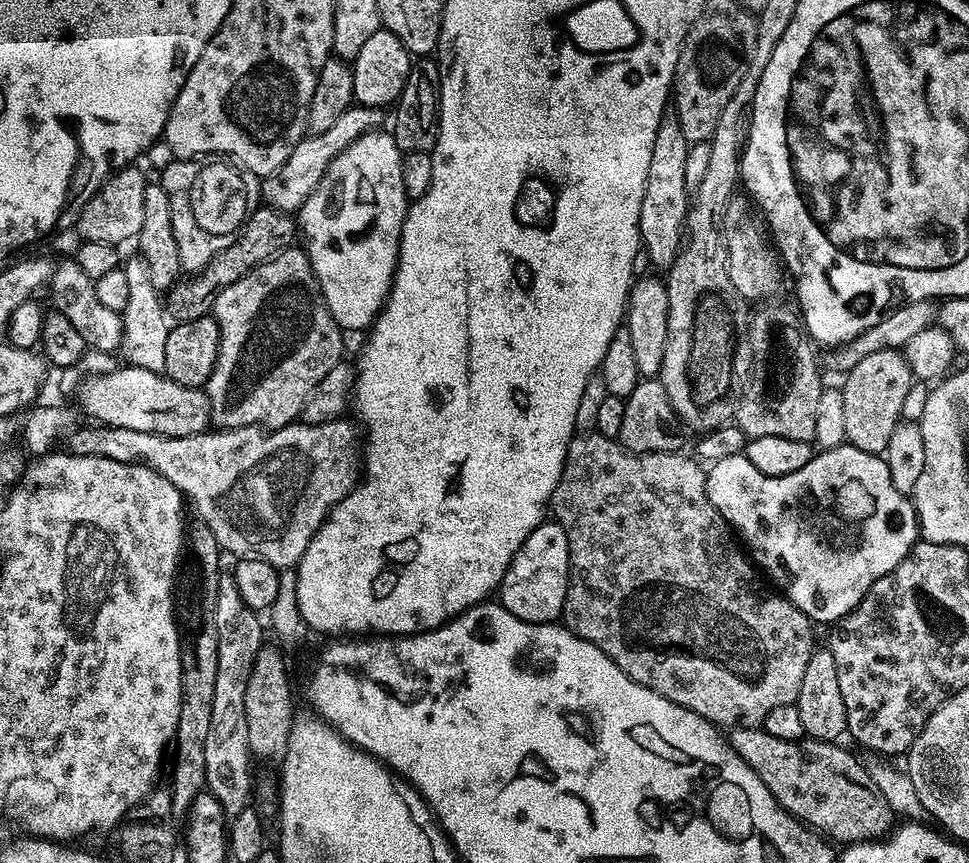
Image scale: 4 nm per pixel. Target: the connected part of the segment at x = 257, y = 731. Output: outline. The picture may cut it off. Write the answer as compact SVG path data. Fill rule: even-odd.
M271 646L262 647L258 650L258 658L254 658L250 682L246 684L248 748L257 761L259 759L283 761L288 749L293 719L292 680L288 677L288 664L278 649Z

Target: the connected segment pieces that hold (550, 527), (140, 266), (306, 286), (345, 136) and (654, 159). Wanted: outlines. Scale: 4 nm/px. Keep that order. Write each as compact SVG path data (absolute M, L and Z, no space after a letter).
M555 522L540 523L530 538L522 542L518 554L510 562L498 589L499 603L510 610L510 614L526 622L551 624L559 621L564 615L569 562L566 530L562 530L562 526Z
M134 254L122 264L126 280L130 282L130 302L126 302L124 334L120 343L119 355L124 355L129 365L142 370L163 373L166 366L166 338L170 327L170 316L162 299L161 289L154 286L150 278L150 266L140 254Z
M293 246L282 250L274 258L262 262L257 268L250 270L242 278L238 278L238 282L234 282L234 286L226 286L226 290L222 290L222 294L218 294L214 315L216 321L220 323L220 353L216 359L214 370L208 379L206 391L212 407L212 424L217 429L227 430L230 428L251 428L253 426L263 426L268 430L285 428L303 413L306 398L310 398L310 394L318 386L318 382L322 382L322 378L326 378L326 374L330 374L330 370L334 370L334 366L341 363L343 356L340 355L344 352L345 333L334 322L334 318L326 306L324 295L320 293L320 283L316 280L314 270L310 266L310 258L303 247Z
M353 106L346 110L346 114L342 114L342 118L338 118L338 122L334 122L334 126L330 126L330 130L305 135L304 139L298 142L298 146L294 146L290 158L283 166L263 177L260 185L263 203L269 208L277 208L283 212L299 213L306 198L310 198L318 182L322 182L330 162L334 162L334 158L338 158L338 154L342 154L342 150L346 150L352 142L362 138L362 134L377 131L383 125L380 123L383 122L384 115L386 112L383 108Z
M665 114L658 126L658 134L654 134L654 150L650 150L650 170L646 173L646 190L642 194L642 210L638 218L643 255L648 255L649 262L660 270L666 270L674 262L686 231L684 219L690 203L690 189L686 186L686 154L689 147L686 134L682 134L682 126L675 115Z

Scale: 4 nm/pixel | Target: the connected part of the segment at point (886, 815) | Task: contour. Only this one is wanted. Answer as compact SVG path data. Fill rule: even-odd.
M763 727L733 728L730 743L732 750L744 759L754 774L758 774L766 790L774 794L790 816L831 838L837 845L879 840L893 831L894 815L886 798L871 780L865 765L856 761L846 749L839 748L839 743L811 738L770 738Z

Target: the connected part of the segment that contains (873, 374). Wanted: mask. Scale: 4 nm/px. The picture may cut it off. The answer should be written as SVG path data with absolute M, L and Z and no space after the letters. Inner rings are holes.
M897 349L878 350L874 354L866 354L858 366L854 366L843 377L844 384L840 388L844 425L846 426L846 441L858 450L870 453L871 456L880 456L890 446L890 434L902 423L902 402L905 401L914 377L912 367L905 362L903 355Z

